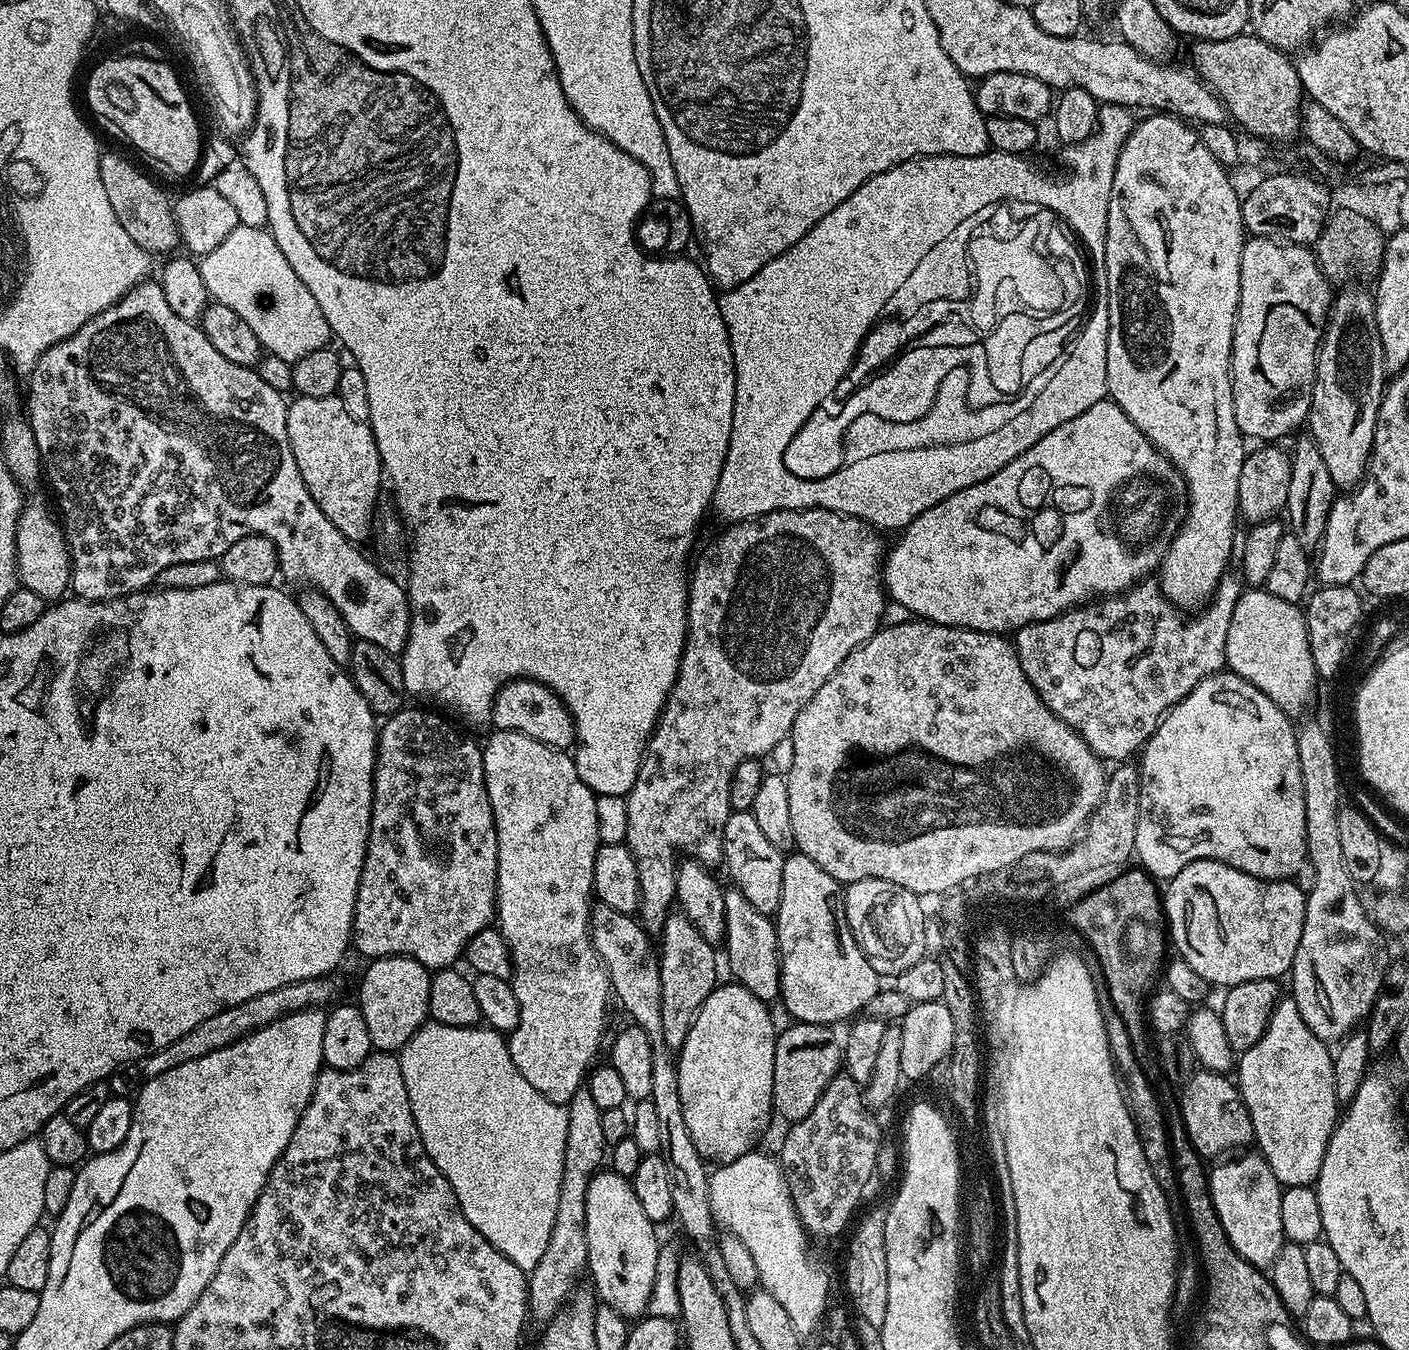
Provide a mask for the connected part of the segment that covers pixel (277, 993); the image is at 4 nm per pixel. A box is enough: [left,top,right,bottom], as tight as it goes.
[140,976,336,1079]

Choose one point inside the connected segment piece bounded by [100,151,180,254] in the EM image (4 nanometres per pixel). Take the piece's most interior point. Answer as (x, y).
(143, 208)

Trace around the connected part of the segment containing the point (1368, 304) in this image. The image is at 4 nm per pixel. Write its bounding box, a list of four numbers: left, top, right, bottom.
[1306,286,1386,490]

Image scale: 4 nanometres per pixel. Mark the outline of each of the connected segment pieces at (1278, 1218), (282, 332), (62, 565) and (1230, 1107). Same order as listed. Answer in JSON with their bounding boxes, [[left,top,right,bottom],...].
[[1208,1152,1286,1270],[199,227,333,362],[16,499,72,602],[1178,1070,1253,1158]]

